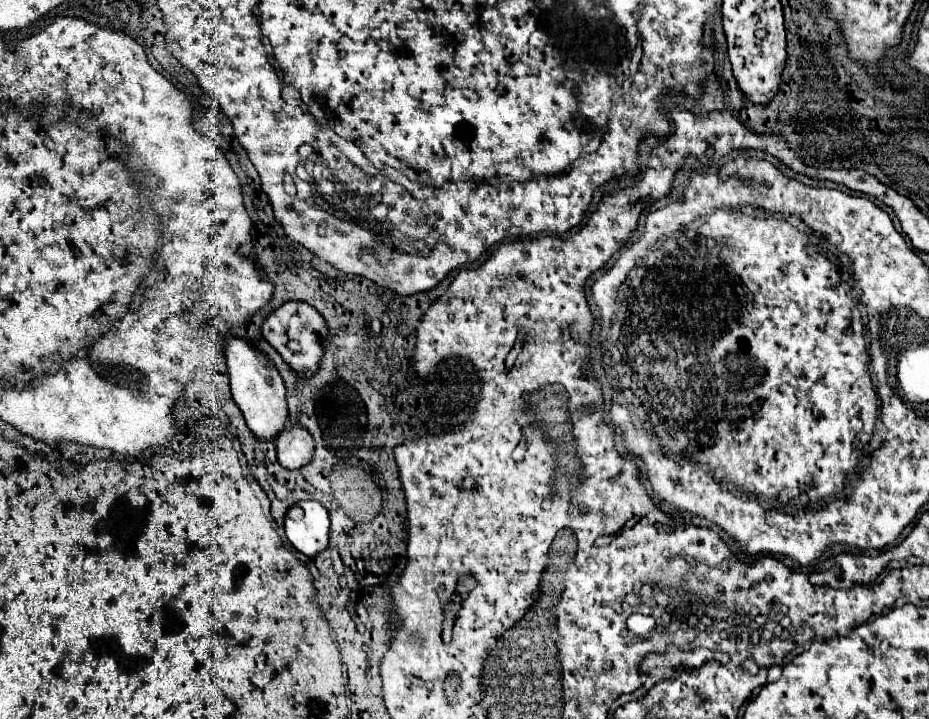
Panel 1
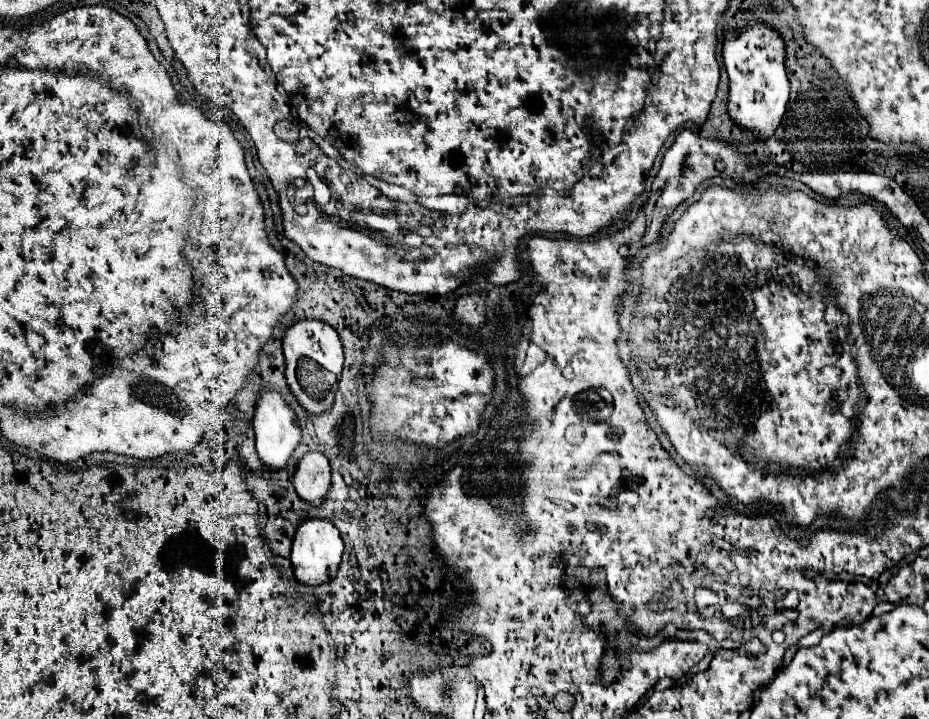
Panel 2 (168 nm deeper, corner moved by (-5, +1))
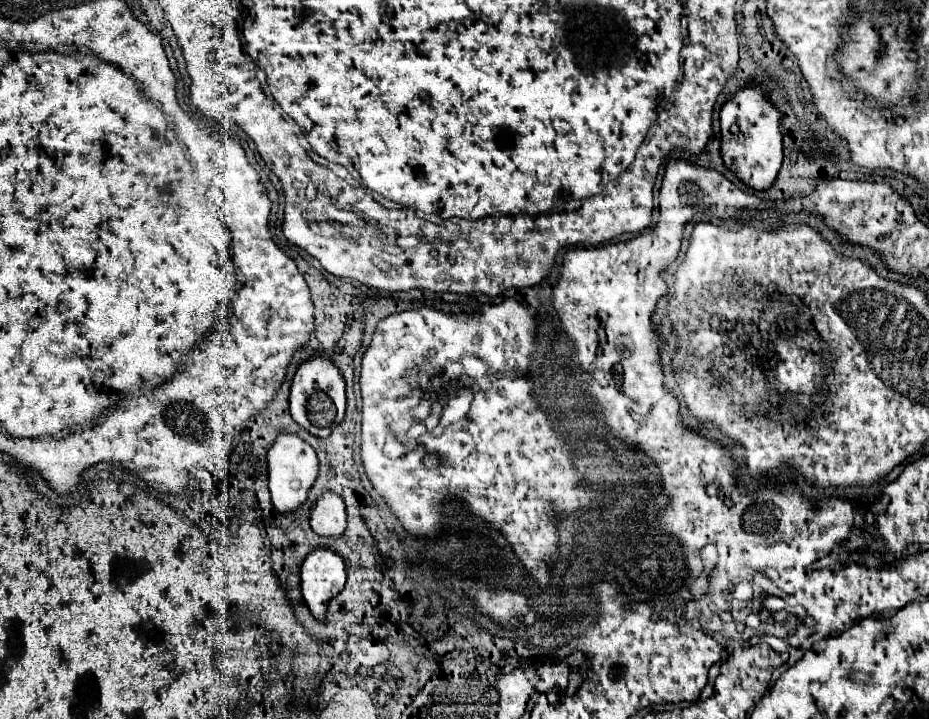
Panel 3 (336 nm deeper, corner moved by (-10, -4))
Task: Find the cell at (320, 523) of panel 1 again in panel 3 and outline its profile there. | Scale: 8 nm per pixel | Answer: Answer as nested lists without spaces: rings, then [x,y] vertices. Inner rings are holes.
[[[330,549],[312,551],[302,565],[302,595],[310,613],[322,621],[326,617],[326,607],[332,597],[336,597],[346,583],[346,565]]]

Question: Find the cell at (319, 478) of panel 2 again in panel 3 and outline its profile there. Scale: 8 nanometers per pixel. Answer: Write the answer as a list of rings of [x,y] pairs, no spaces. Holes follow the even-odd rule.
[[[326,491],[312,507],[310,525],[320,537],[342,537],[346,531],[344,503],[332,491]]]

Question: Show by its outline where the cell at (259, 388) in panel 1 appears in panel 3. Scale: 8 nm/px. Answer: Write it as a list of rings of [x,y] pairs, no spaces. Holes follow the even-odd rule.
[[[278,435],[276,443],[268,451],[268,479],[270,479],[270,495],[272,503],[280,513],[292,513],[310,495],[310,487],[318,477],[318,459],[312,447],[304,443],[296,435]]]

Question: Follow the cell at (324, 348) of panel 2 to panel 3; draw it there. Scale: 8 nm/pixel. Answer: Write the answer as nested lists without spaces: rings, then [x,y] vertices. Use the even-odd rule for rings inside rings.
[[[314,355],[312,359],[308,359],[306,363],[302,363],[302,365],[298,367],[298,371],[296,371],[296,375],[294,375],[294,381],[292,381],[292,387],[290,387],[289,409],[292,419],[294,419],[300,427],[304,427],[308,433],[312,433],[312,435],[316,435],[316,437],[328,437],[328,435],[332,433],[332,429],[340,425],[340,421],[342,421],[342,417],[344,417],[344,407],[346,407],[344,377],[342,377],[342,373],[338,371],[338,367],[336,367],[328,357],[324,357],[324,355]],[[320,391],[326,393],[326,395],[332,399],[334,407],[336,407],[336,419],[334,419],[334,423],[332,423],[330,427],[324,427],[324,429],[312,425],[312,423],[308,421],[308,413],[306,413],[306,403],[308,403],[308,399],[310,399],[314,393],[320,393]]]

